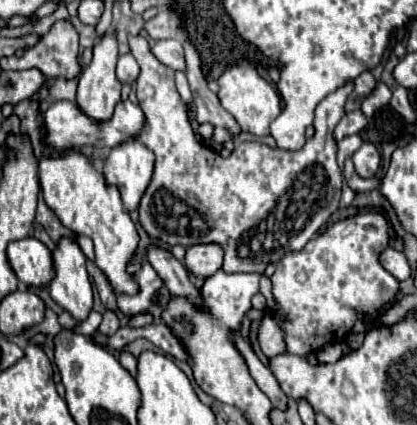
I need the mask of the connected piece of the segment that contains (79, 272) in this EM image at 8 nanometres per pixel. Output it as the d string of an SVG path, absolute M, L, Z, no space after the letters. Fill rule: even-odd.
M75 237L61 239L53 251L53 261L57 277L49 285L51 297L81 323L93 309L93 289L85 269L85 255L77 247Z

